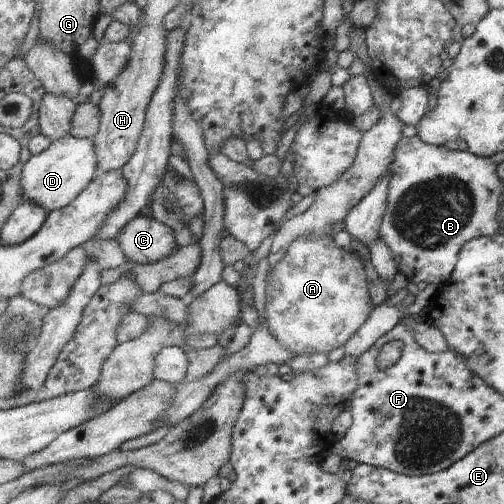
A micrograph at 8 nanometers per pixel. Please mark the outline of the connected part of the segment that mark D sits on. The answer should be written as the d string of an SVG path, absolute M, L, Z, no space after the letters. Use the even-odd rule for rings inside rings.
M67 136L63 140L52 142L52 145L41 154L31 155L23 166L21 188L23 201L35 202L54 215L60 208L69 206L95 180L97 174L97 154L92 139L80 139Z

